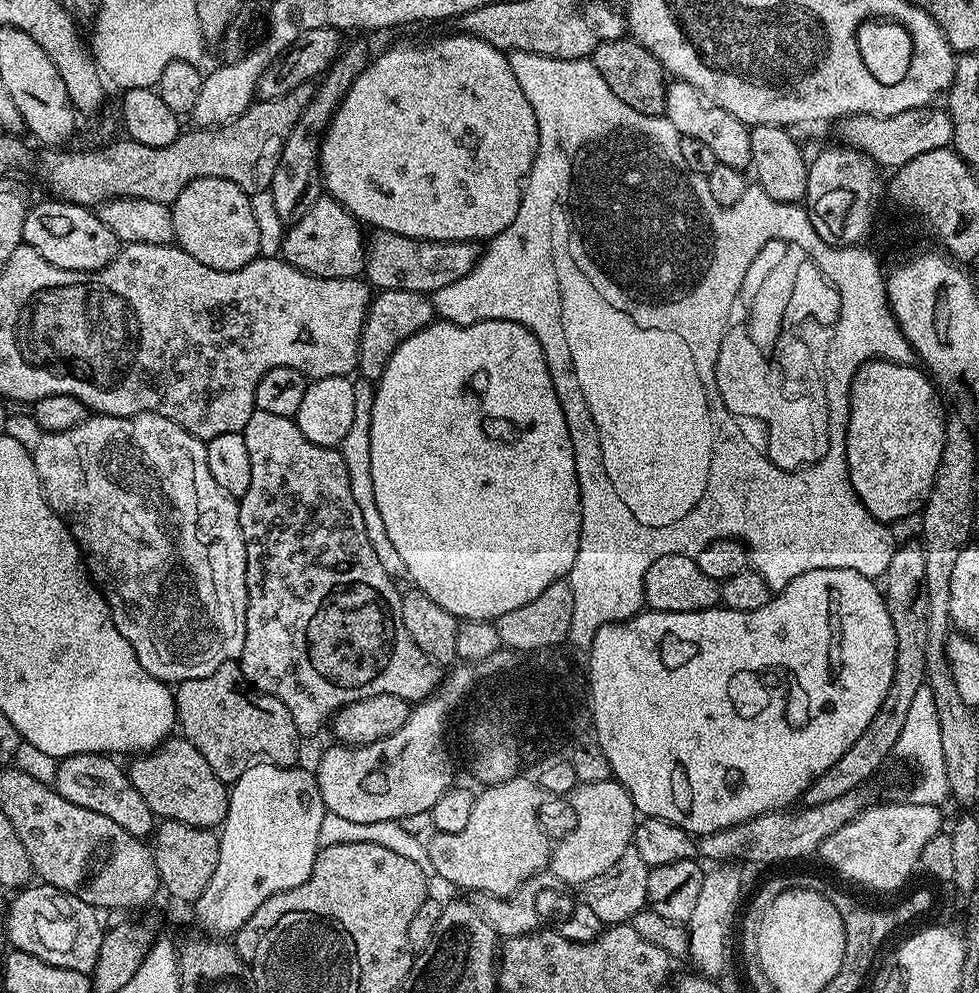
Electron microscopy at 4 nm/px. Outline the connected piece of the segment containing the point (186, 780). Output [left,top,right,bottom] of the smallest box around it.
[126,738,229,830]

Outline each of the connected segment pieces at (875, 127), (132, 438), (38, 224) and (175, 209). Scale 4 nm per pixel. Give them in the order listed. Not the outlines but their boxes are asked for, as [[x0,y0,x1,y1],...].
[[838,107,954,170],[31,412,246,682],[22,198,122,272],[170,178,261,272]]

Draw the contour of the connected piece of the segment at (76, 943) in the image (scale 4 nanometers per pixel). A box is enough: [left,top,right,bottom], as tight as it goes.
[2,882,105,974]

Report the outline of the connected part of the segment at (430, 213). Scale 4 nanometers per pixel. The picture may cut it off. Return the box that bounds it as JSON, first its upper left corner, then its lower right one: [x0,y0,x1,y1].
[319,35,538,242]

